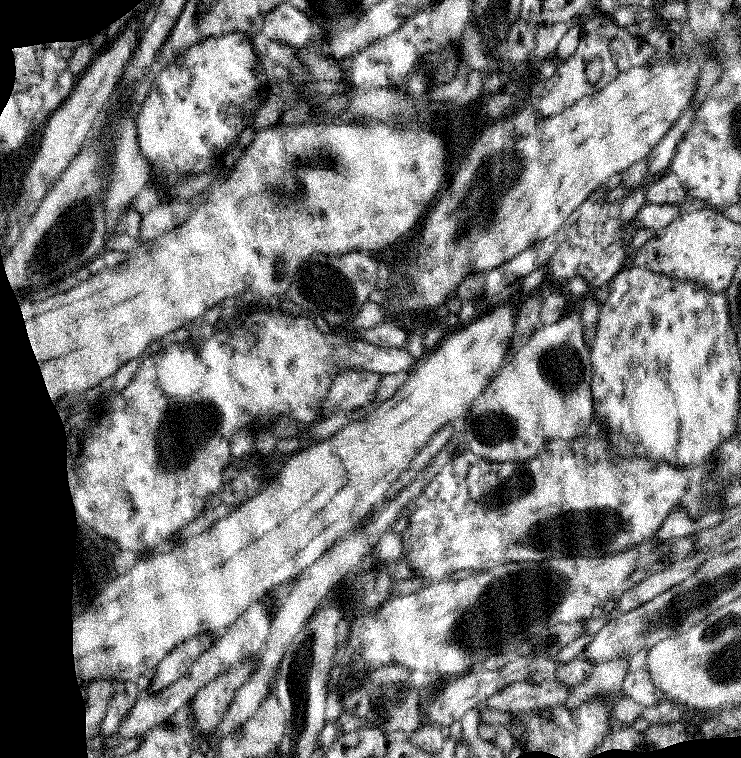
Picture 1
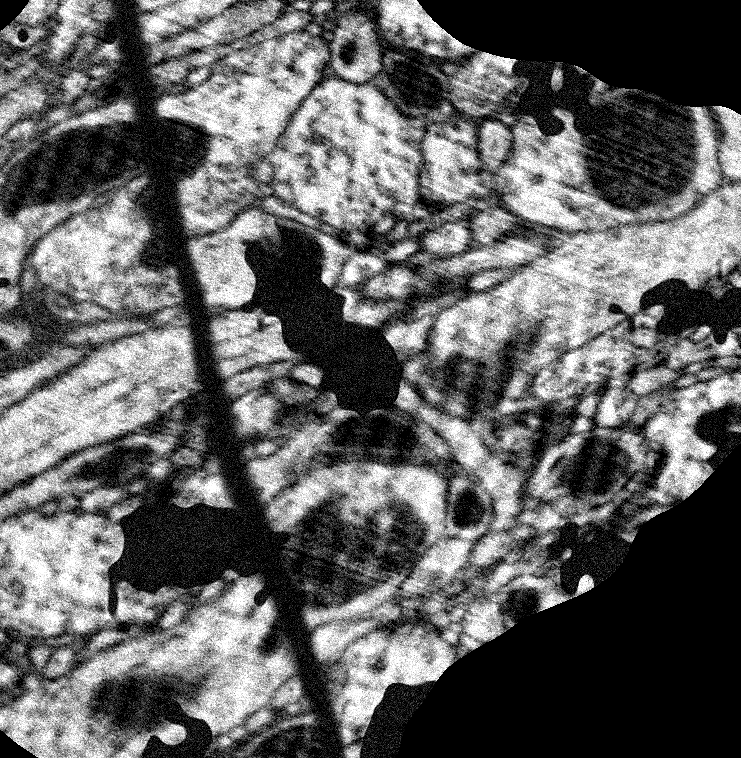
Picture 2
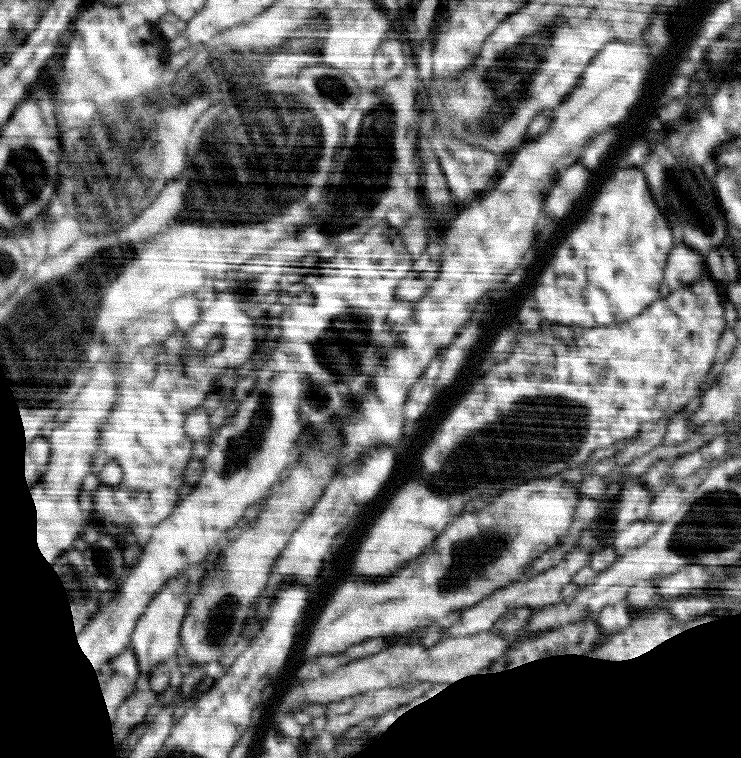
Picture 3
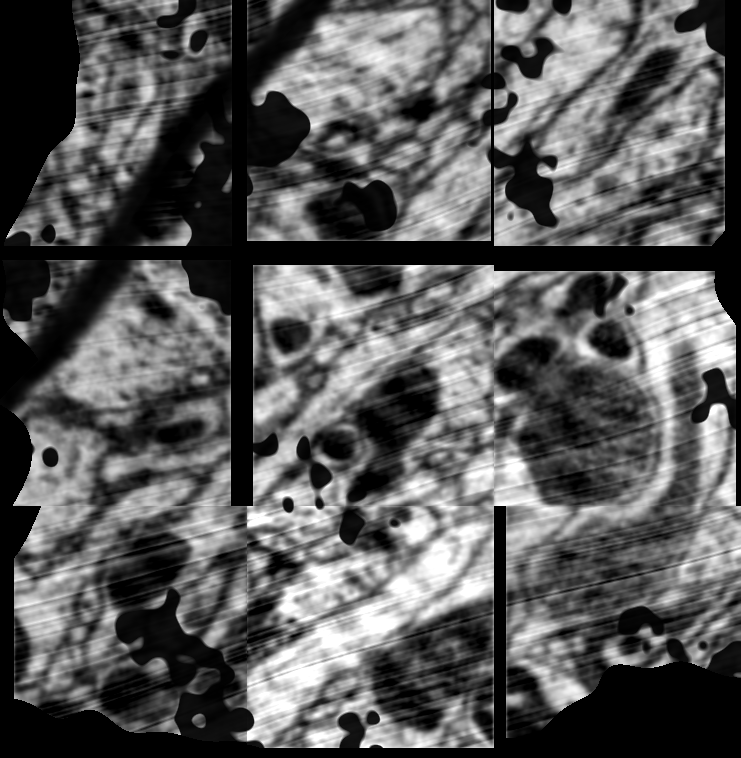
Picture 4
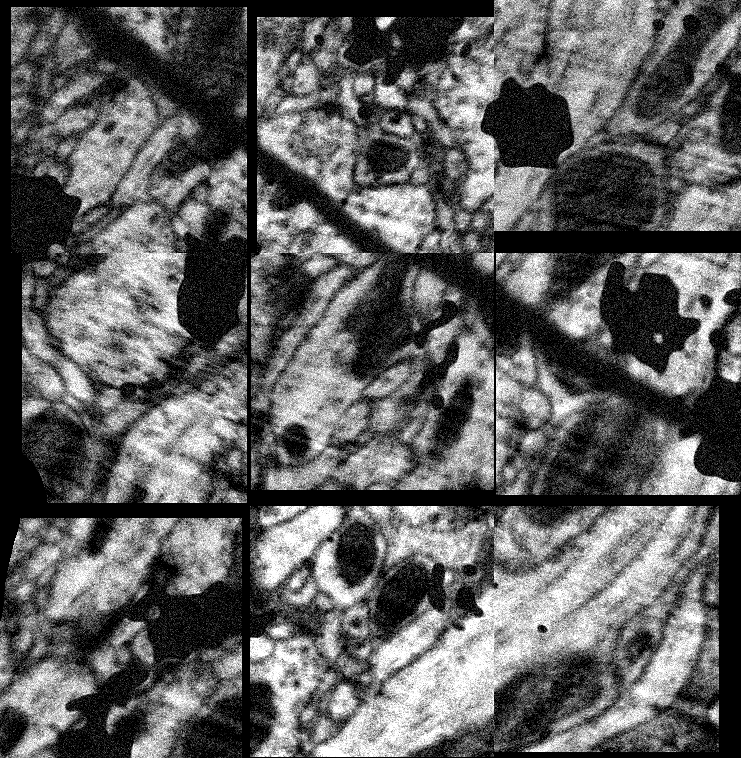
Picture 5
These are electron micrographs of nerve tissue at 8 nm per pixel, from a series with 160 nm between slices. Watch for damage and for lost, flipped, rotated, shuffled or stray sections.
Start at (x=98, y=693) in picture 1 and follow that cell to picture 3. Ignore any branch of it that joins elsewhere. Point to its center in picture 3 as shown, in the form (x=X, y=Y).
(x=156, y=638)

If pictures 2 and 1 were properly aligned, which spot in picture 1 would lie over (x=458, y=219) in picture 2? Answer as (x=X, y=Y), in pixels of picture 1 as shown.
(x=646, y=226)

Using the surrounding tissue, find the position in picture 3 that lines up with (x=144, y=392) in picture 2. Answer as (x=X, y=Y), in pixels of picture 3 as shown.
(x=329, y=440)

